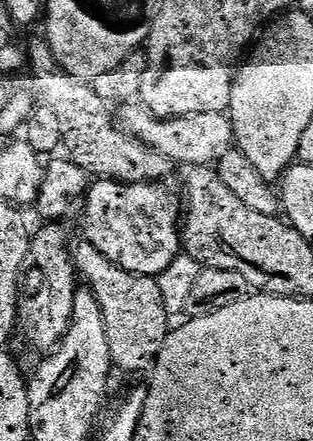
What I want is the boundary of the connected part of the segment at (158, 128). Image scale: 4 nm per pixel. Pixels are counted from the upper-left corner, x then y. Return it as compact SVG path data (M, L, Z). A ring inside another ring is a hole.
M128 106L121 125L125 131L138 138L142 144L159 152L171 163L181 163L186 167L210 166L215 159L234 150L236 139L232 120L224 112L212 111L201 115L188 115L187 118L156 119L144 108Z

